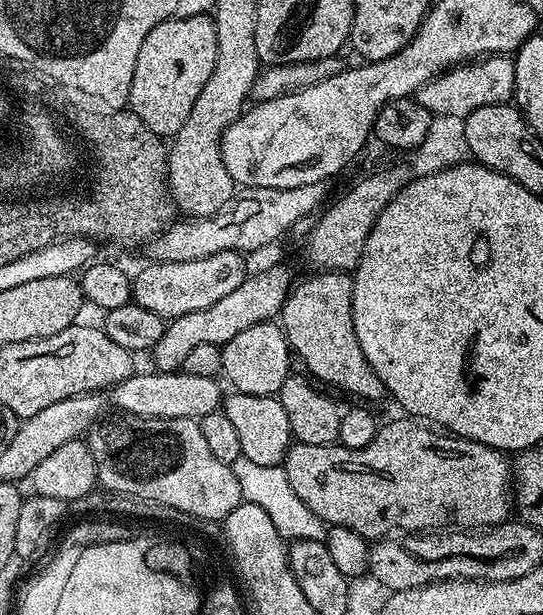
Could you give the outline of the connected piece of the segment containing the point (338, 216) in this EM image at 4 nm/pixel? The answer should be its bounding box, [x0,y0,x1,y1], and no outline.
[304,166,412,272]

